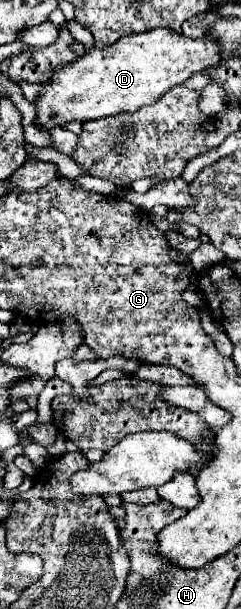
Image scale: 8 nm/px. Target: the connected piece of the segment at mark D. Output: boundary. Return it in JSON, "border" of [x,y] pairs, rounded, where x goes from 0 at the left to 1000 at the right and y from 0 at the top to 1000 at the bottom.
{"border":[[[622,48],[606,54],[498,61],[498,67],[456,77],[382,77],[315,100],[224,113],[141,163],[141,205],[166,215],[199,215],[290,199],[357,202],[515,182],[556,186],[598,172],[631,172],[672,153],[722,140],[755,140],[805,120],[905,103],[913,74],[871,61],[780,64],[705,48]]]}

